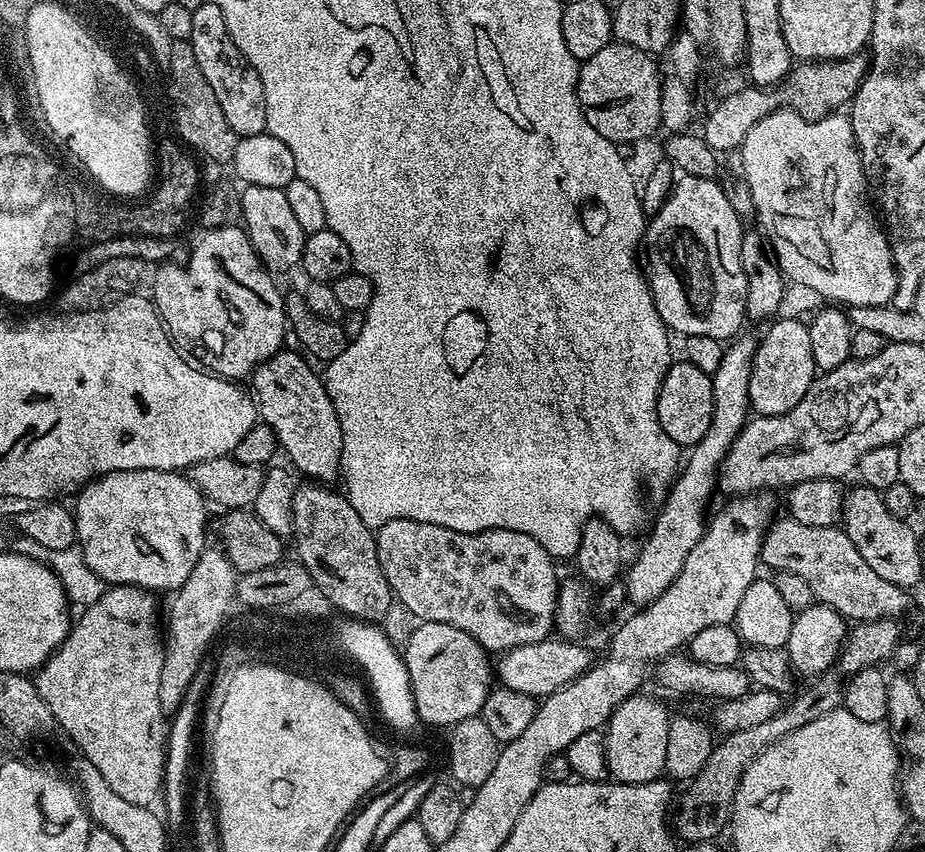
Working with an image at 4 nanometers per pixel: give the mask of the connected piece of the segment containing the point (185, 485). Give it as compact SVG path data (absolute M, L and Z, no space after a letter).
M122 470L89 479L77 496L80 497L74 503L74 515L78 547L87 566L104 580L105 585L133 584L136 588L147 588L153 594L171 593L182 587L206 547L204 535L208 532L209 505L196 484L179 471Z

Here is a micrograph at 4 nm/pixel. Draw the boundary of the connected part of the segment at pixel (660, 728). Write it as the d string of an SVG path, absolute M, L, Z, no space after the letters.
M645 694L629 696L614 710L603 733L609 777L618 784L645 784L661 779L666 762L670 712Z

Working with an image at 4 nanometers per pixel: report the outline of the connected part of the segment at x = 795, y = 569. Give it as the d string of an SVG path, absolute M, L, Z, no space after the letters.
M783 518L771 525L764 533L764 541L760 546L760 560L768 563L776 572L789 572L798 574L803 578L806 586L810 586L813 597L821 604L828 604L835 612L840 613L848 622L892 622L908 608L909 593L905 589L894 586L894 582L886 582L872 569L858 554L858 546L850 542L850 538L844 533L843 527L833 526L802 526L802 522L791 518Z

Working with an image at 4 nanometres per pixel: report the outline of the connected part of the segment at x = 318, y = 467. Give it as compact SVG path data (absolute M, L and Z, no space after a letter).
M288 351L275 352L266 362L256 365L250 377L250 395L256 402L259 419L274 430L277 445L292 459L291 467L309 481L332 482L340 472L342 458L342 426L334 402L324 389L321 373L317 369L315 372L299 351Z

